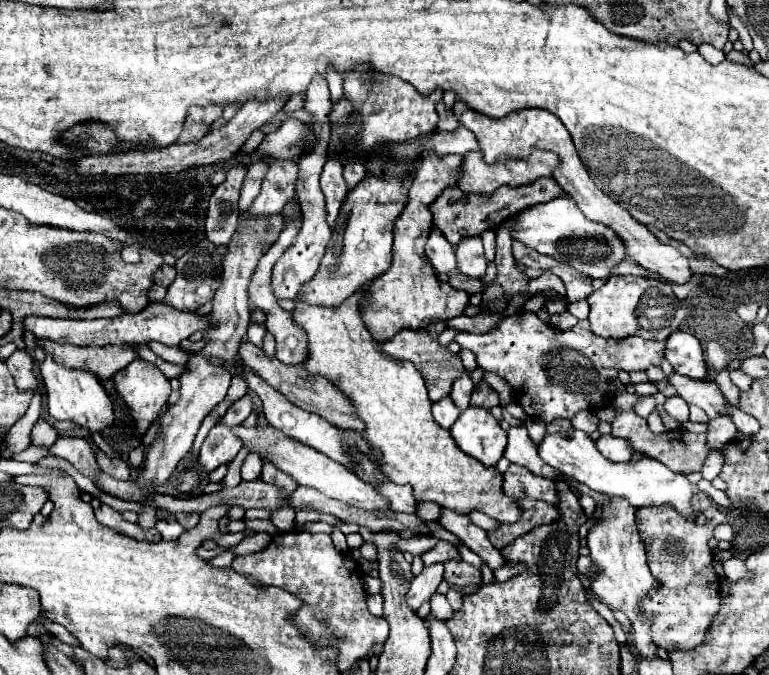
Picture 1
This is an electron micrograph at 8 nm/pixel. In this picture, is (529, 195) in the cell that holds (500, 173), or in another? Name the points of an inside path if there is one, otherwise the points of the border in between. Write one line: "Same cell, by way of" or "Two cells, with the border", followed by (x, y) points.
Two cells, with the border (457, 186), (465, 193), (492, 195), (498, 188), (505, 185), (524, 187), (526, 184), (531, 184), (534, 180), (543, 177), (553, 177)

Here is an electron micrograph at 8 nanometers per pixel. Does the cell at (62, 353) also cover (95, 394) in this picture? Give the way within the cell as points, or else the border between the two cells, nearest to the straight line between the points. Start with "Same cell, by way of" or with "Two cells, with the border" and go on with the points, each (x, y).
Two cells, with the border (46, 355), (50, 355), (58, 364), (61, 364), (66, 368), (89, 372), (90, 374), (96, 376), (98, 380), (101, 381)

